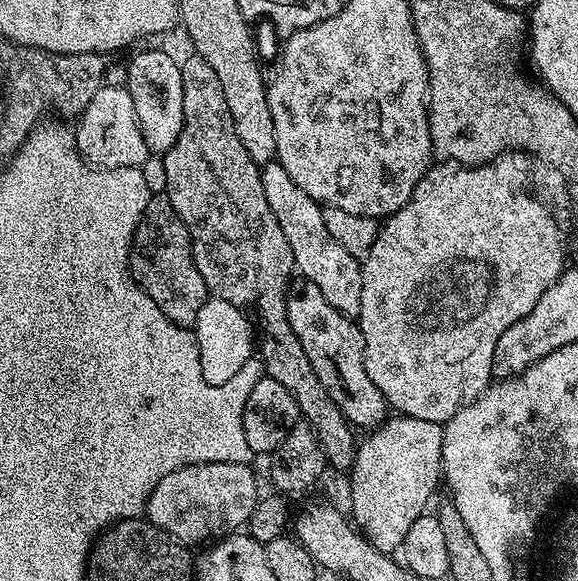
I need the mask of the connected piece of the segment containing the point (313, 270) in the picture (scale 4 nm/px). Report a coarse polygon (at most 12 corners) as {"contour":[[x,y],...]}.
{"contour":[[279,161],[260,167],[296,271],[349,317],[362,263],[326,230],[324,207]]}

